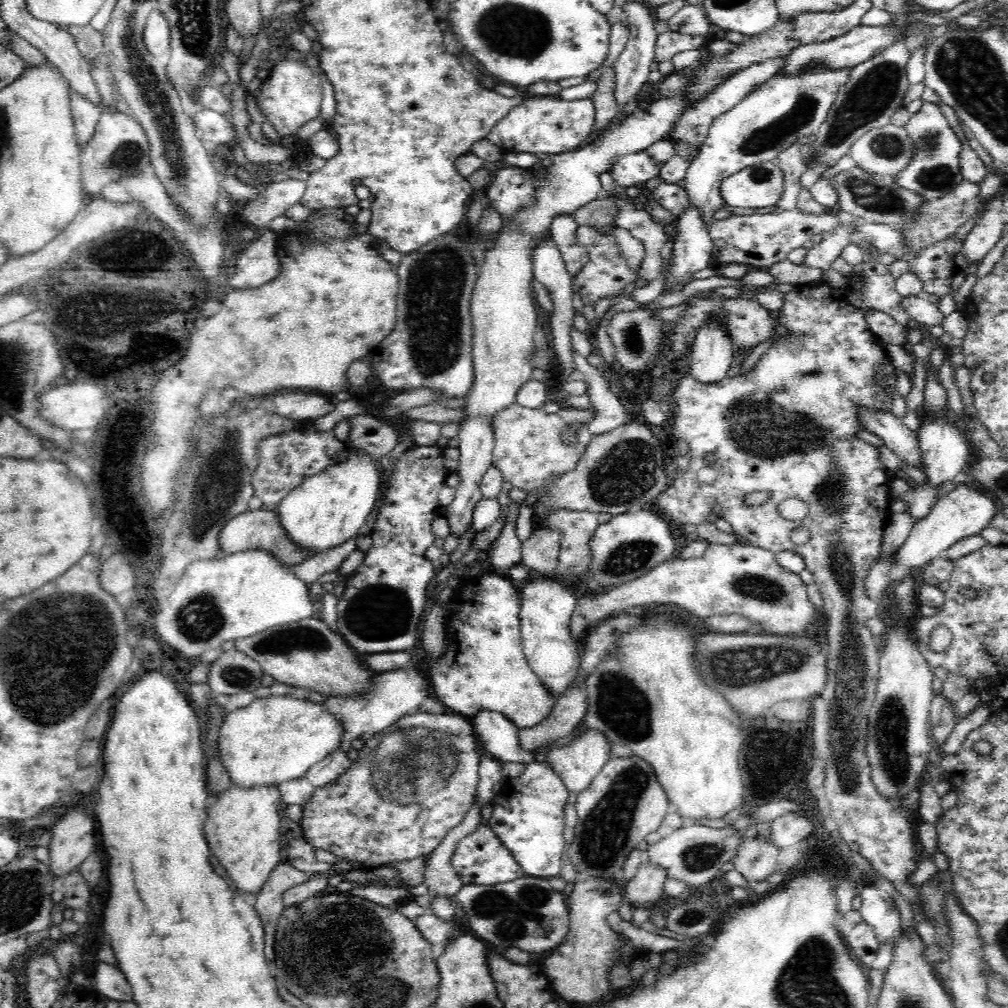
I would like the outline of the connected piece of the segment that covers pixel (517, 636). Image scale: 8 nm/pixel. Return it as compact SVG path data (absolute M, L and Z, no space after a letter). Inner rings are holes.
M497 571L480 578L462 578L455 587L450 602L445 605L447 607L450 603L457 603L457 607L447 610L446 648L439 659L428 654L424 657L423 670L430 681L434 698L442 702L448 711L469 719L480 710L493 710L504 714L518 728L530 728L542 722L552 712L558 696L554 696L538 679L523 652L519 590L514 587L510 578Z

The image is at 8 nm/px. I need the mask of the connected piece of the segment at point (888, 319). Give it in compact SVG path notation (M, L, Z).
M868 310L865 319L869 329L885 345L908 346L907 328L889 314L878 310Z

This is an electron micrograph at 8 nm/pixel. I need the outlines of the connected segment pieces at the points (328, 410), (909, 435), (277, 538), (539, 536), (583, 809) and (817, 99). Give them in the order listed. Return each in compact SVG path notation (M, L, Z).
M287 390L269 398L272 398L279 416L294 421L315 422L318 418L331 414L335 408L335 400L331 396L315 392Z
M859 409L859 420L866 431L882 438L884 445L896 453L904 464L908 467L923 469L922 452L917 433L912 432L892 412Z
M269 507L260 510L248 510L231 518L220 532L220 551L230 554L242 550L268 550L282 564L295 565L300 564L310 556L310 551L298 547L292 539L288 537L286 530L281 525L279 516L275 509Z
M535 530L530 538L522 542L521 565L540 576L555 579L561 542L562 533L558 530Z
M634 754L608 760L590 786L576 797L578 820L573 842L566 846L569 860L578 873L611 881L615 881L614 873L624 867L628 854L645 836L660 828L664 815L671 810L654 769Z
M810 66L793 75L777 70L742 102L712 122L708 136L696 152L684 178L690 203L701 214L706 228L715 221L714 214L725 204L720 191L721 182L758 162L776 161L778 154L794 142L814 137L826 120L840 88L850 80L850 70L852 67L832 69Z

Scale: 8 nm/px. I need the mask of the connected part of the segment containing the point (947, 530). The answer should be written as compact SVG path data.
M961 478L953 491L934 503L928 516L914 524L906 542L895 552L895 564L917 572L932 559L942 556L956 542L981 534L982 530L989 527L990 520L998 511L994 500L984 495L979 488L968 487Z

